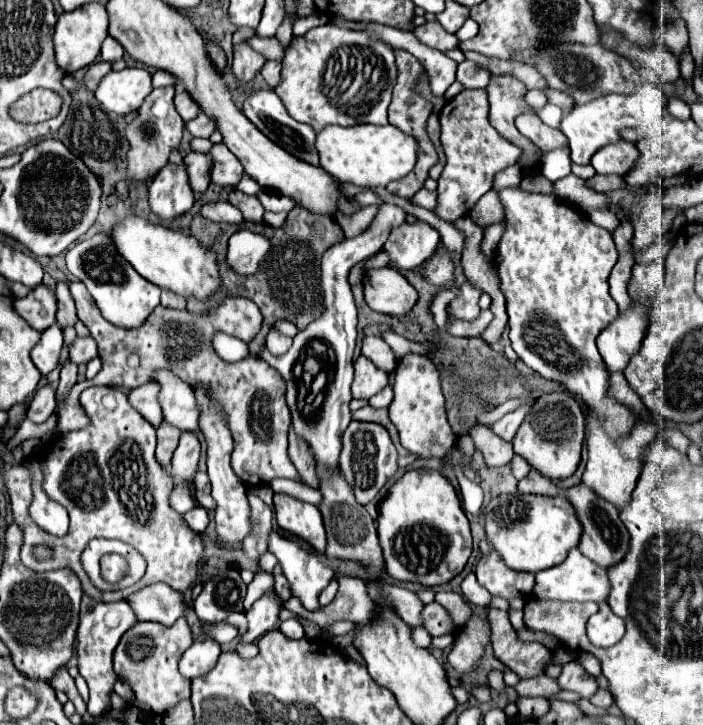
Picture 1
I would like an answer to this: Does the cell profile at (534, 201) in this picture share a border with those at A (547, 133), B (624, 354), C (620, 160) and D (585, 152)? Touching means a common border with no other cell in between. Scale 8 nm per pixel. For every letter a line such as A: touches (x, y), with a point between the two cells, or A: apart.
A: apart
B: touches (598, 348)
C: apart
D: apart

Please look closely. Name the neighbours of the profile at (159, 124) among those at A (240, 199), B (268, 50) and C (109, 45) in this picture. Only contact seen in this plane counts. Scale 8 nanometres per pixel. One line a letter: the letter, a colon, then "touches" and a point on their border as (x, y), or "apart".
A: apart
B: apart
C: apart

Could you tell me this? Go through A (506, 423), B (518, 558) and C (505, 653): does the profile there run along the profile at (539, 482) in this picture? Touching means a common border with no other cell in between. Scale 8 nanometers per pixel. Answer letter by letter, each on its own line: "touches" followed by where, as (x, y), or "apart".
A: apart
B: touches (538, 494)
C: apart

